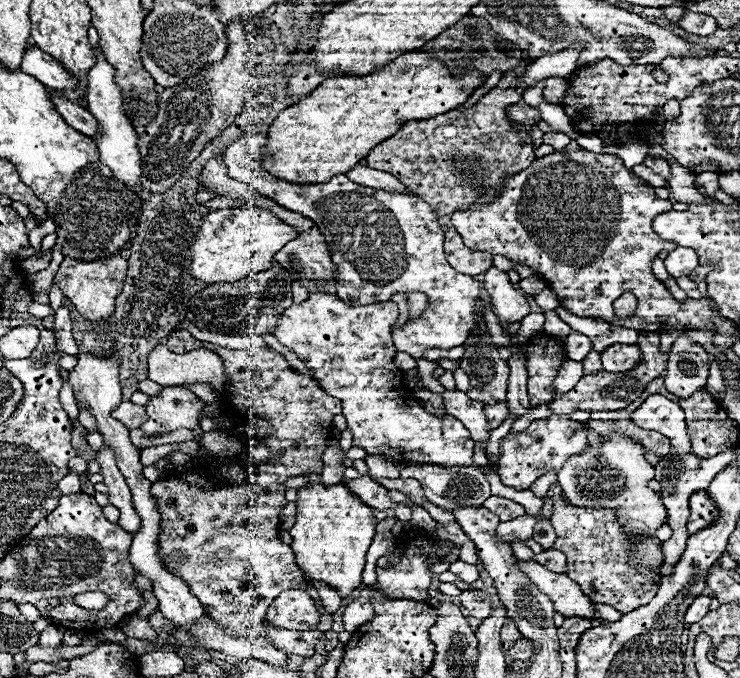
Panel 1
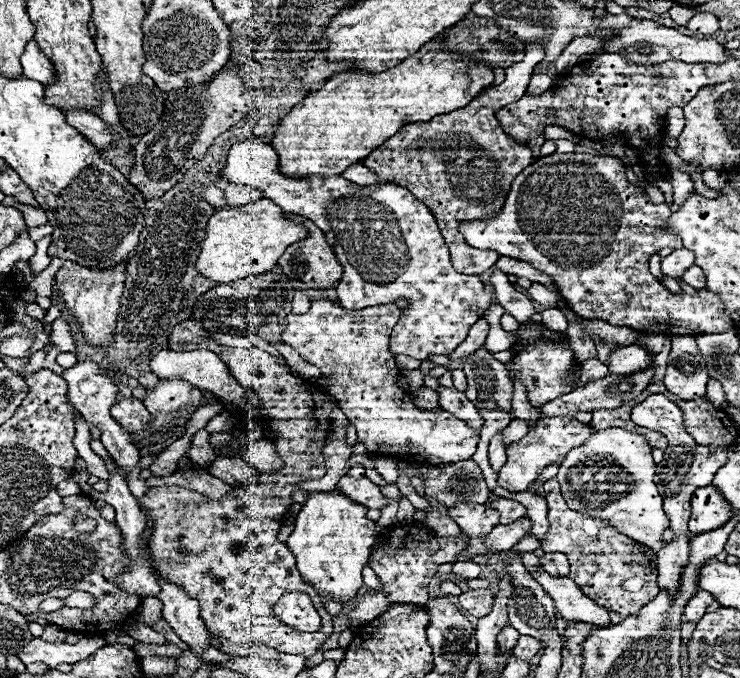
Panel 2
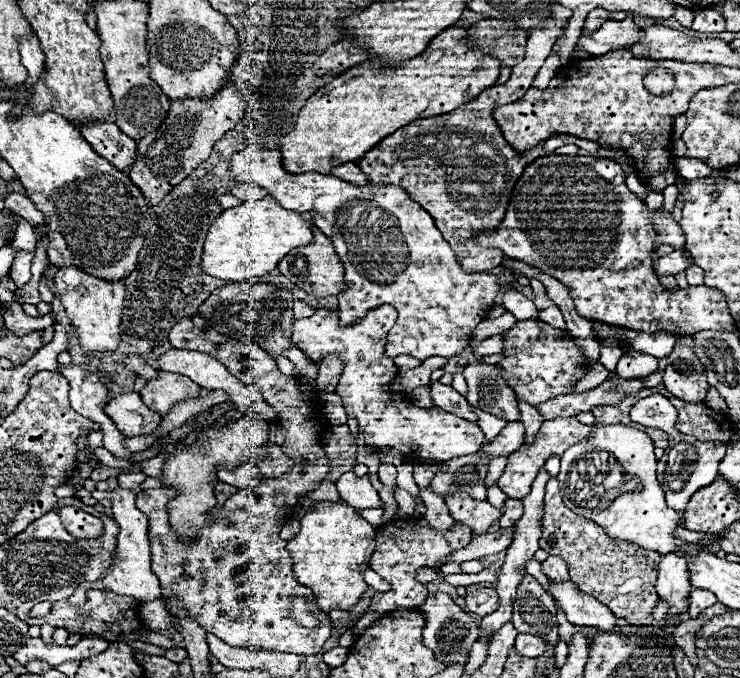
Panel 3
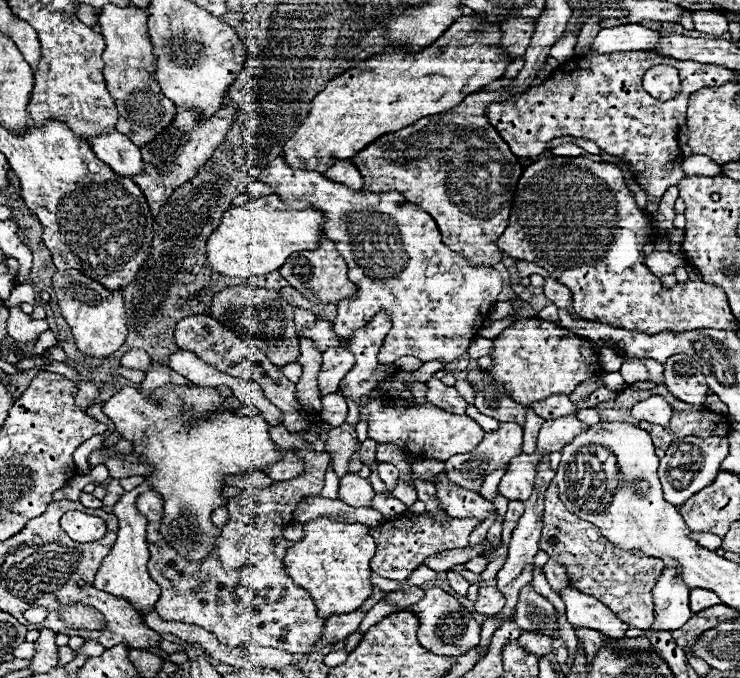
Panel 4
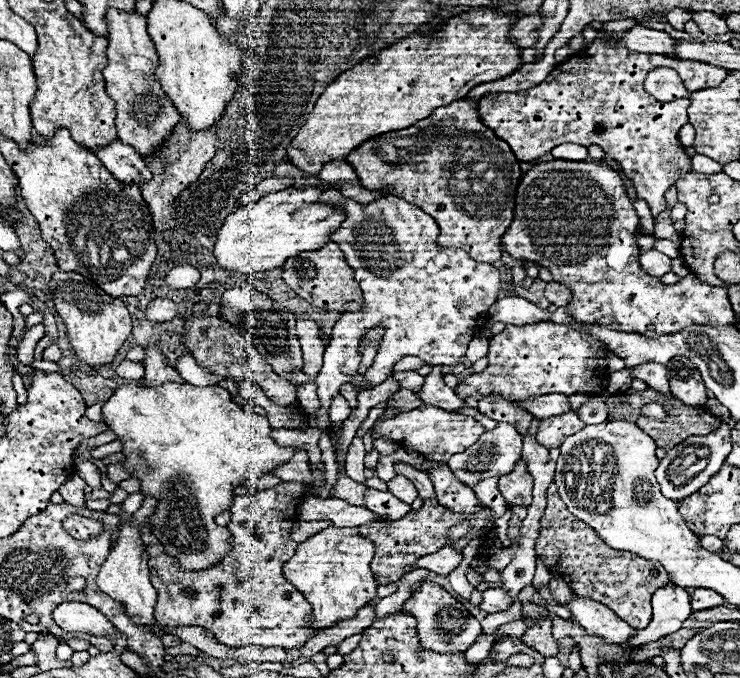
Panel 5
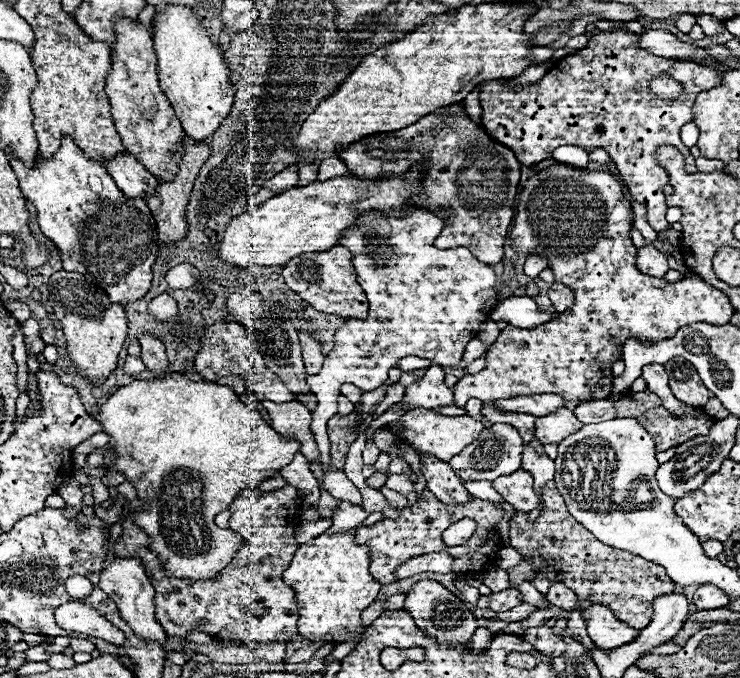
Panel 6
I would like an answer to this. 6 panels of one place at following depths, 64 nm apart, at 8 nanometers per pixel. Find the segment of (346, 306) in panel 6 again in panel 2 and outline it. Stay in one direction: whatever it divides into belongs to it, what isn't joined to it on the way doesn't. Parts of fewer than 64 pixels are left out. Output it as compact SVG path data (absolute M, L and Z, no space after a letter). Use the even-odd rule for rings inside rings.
M292 216L296 222L306 224L308 228L308 238L304 242L296 242L294 246L288 246L288 250L282 254L282 258L278 260L278 266L284 270L284 274L292 280L304 282L308 288L314 290L324 290L324 288L336 288L340 278L342 278L342 266L336 260L336 254L332 252L332 246L326 242L324 232L320 232L314 222L308 222L302 216Z

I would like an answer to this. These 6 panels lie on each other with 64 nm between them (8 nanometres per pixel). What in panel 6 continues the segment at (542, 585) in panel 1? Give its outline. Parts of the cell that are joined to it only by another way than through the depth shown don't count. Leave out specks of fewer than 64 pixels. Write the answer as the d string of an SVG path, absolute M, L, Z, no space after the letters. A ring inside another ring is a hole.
M594 604L588 610L584 610L584 620L586 620L592 642L604 650L624 646L636 640L640 634L640 630L630 628L624 622L618 622L614 614L606 606L600 606L600 604Z

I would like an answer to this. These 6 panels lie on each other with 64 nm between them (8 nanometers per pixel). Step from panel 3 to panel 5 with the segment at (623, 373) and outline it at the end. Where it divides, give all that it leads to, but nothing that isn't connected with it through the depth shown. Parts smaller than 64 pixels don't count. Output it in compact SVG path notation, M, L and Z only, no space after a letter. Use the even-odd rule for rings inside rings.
M646 362L644 366L636 366L632 370L634 378L642 380L648 384L648 388L662 392L664 396L672 396L670 394L670 386L668 386L668 378L666 378L666 368L656 364L656 362Z

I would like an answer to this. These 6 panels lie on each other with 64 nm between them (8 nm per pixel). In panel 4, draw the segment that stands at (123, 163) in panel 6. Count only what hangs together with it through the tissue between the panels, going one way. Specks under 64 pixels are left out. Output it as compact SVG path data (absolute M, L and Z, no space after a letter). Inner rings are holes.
M120 132L102 134L98 138L90 140L90 146L106 166L110 166L118 176L134 178L136 174L144 174L144 162L140 148L128 142Z

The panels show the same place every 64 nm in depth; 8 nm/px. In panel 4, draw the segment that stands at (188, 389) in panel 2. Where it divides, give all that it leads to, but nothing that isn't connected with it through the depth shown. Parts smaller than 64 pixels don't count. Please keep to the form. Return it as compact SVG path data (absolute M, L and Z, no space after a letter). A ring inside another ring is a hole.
M150 364L150 370L146 372L146 380L142 382L140 390L142 394L150 394L154 388L166 386L166 384L176 384L176 386L190 386L190 382L186 378L180 378L180 374L176 374L174 370L170 370L168 366L162 364Z

